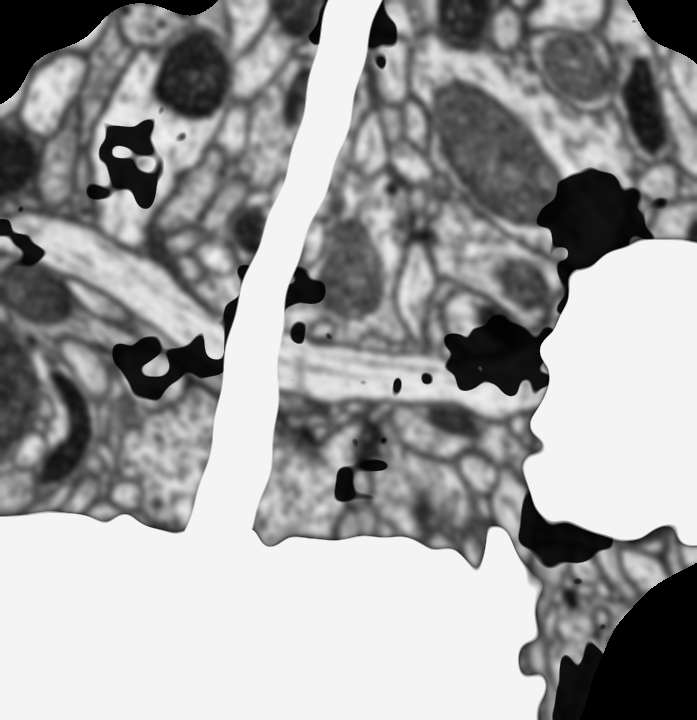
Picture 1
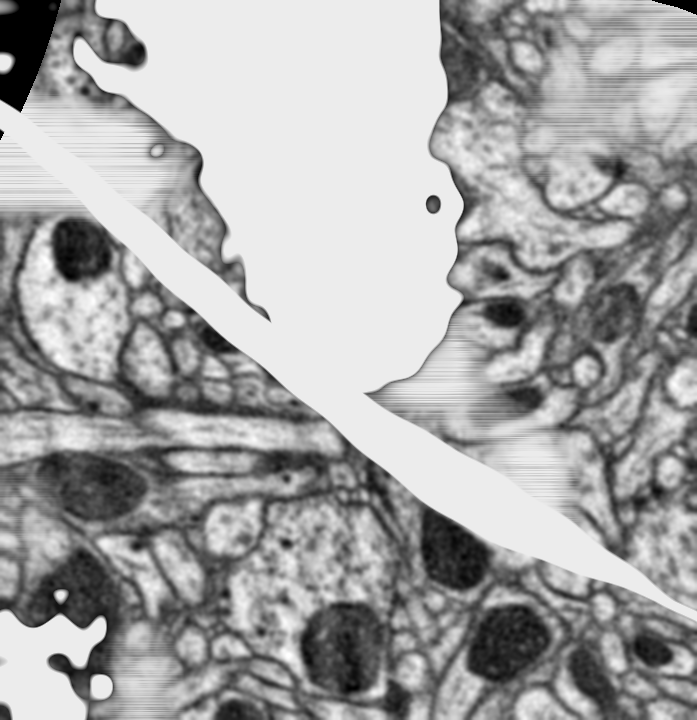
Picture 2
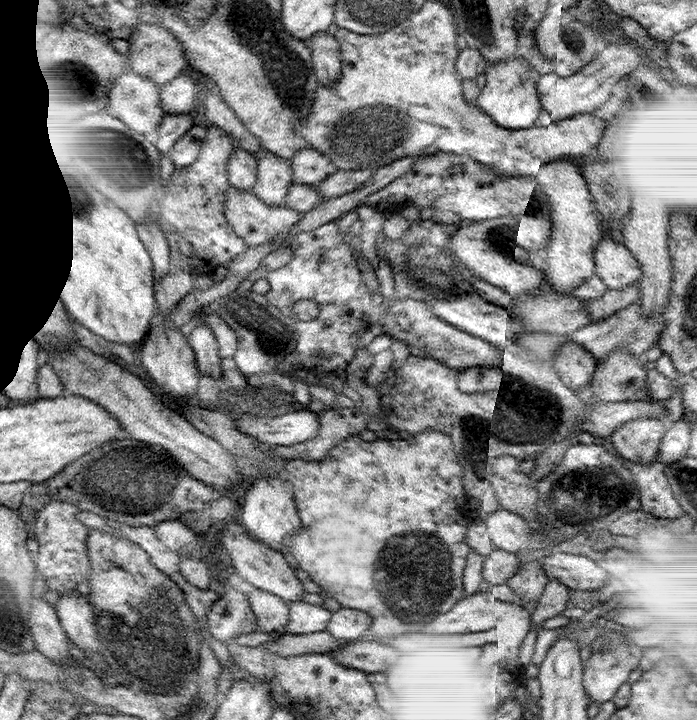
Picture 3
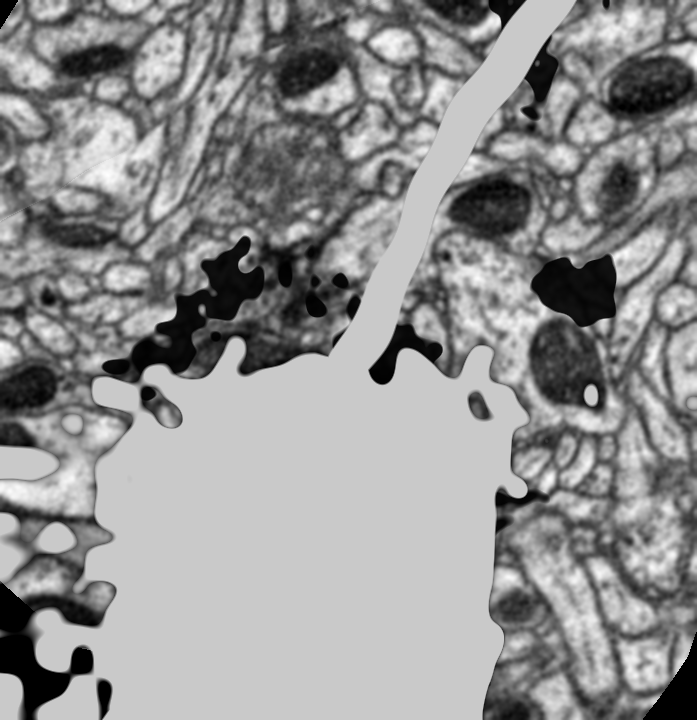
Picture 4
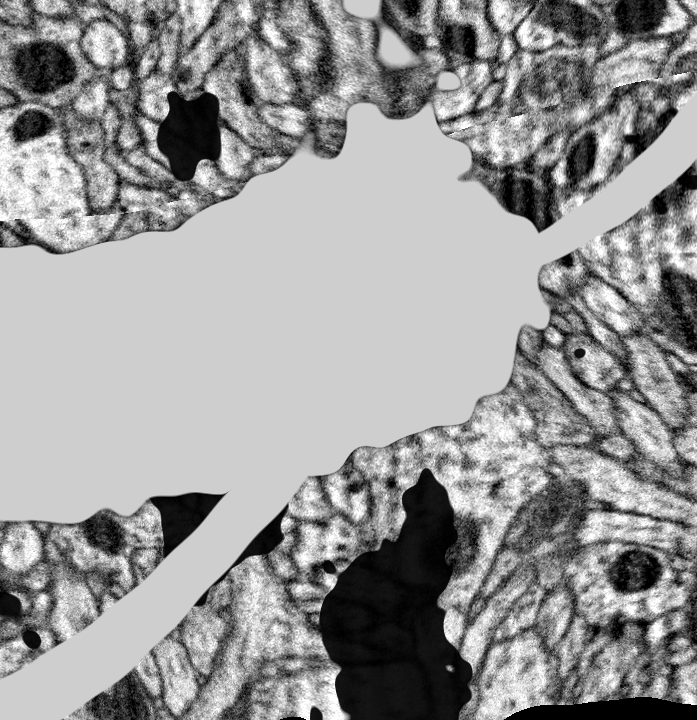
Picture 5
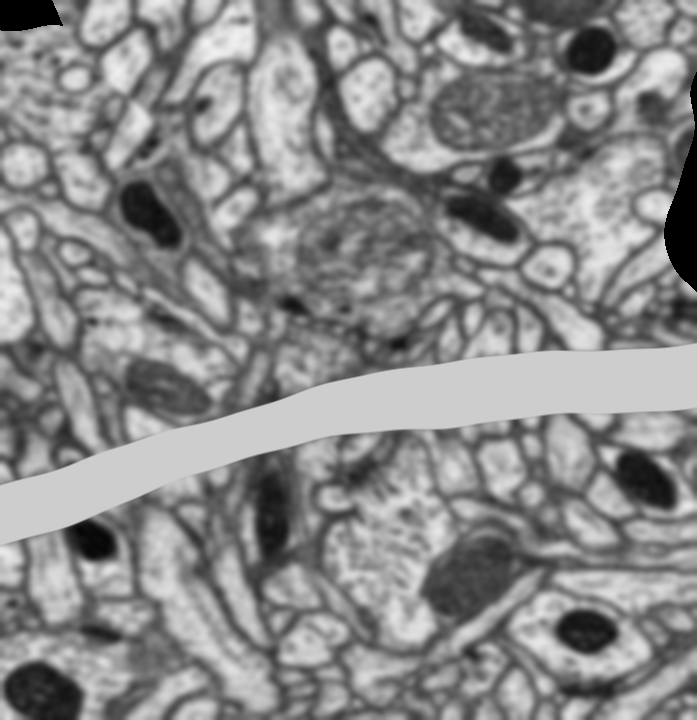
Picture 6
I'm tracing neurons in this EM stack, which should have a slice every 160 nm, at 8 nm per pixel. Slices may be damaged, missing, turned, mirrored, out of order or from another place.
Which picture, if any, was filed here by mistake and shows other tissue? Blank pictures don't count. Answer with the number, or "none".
none

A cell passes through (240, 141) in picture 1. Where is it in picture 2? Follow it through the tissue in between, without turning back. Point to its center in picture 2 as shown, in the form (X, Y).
(147, 306)

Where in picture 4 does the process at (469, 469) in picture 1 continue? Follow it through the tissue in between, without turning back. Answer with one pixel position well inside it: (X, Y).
(562, 158)

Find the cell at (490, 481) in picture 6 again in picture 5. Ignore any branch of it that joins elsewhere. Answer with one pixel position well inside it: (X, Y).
(591, 402)

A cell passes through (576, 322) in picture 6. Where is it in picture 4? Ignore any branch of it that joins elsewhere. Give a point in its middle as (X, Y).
(376, 127)

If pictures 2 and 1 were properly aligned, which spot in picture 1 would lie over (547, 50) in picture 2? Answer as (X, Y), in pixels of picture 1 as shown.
(676, 94)

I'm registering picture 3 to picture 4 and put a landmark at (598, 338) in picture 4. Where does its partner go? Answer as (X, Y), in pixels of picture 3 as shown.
(454, 596)

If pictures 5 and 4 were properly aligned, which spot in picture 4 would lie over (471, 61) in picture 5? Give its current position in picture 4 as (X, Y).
(144, 58)

